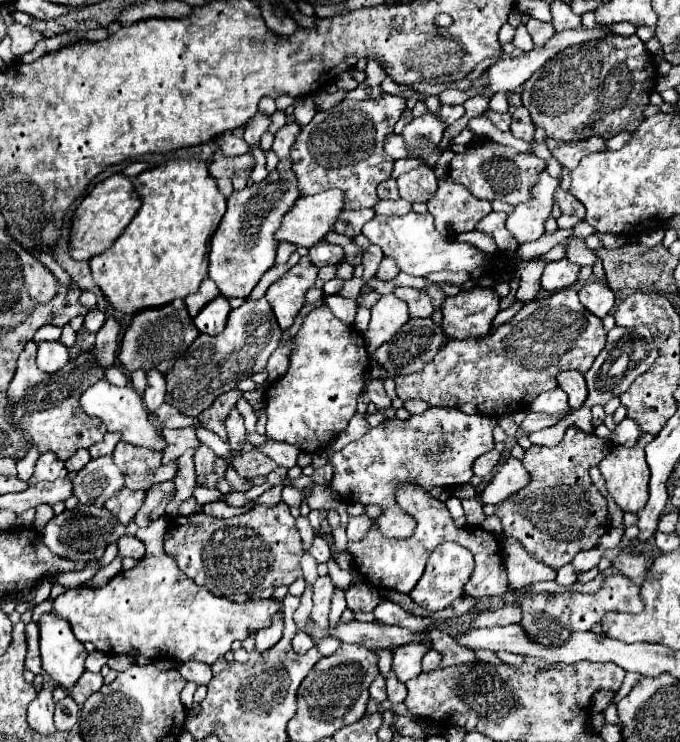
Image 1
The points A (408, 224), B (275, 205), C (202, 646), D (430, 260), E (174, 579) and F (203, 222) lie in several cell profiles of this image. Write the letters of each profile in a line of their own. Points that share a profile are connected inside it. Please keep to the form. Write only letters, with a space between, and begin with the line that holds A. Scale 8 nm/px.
A D
B
C E
F

